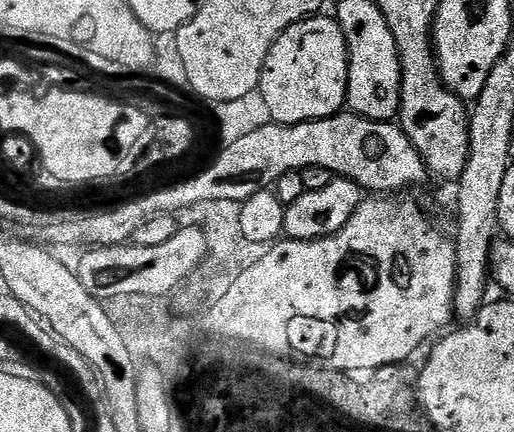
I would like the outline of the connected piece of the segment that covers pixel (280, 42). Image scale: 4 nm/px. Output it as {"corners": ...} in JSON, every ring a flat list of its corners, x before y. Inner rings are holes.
{"corners":[[310,17,291,25,273,43,259,88,274,123,306,123,338,114,346,106,349,54,336,18]]}

